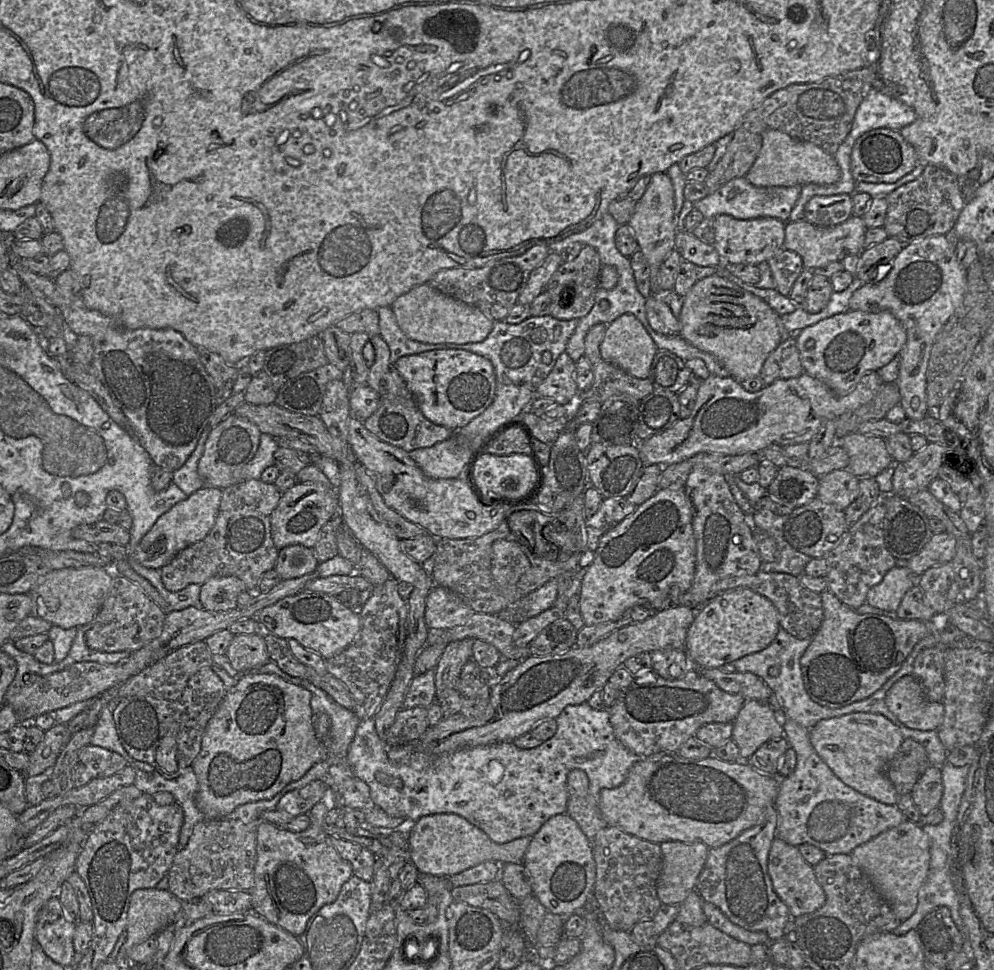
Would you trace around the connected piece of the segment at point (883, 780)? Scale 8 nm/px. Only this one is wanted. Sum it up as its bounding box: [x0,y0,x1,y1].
[809,712,904,804]

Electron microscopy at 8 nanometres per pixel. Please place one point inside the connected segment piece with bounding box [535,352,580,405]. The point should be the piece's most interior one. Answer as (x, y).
(560, 385)

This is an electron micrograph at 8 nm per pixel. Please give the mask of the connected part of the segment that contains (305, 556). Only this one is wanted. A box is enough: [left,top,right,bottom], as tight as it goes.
[274,544,318,580]

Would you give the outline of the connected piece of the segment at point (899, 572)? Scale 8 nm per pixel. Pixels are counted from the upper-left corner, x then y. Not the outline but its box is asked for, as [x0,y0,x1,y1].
[866,568,917,613]

